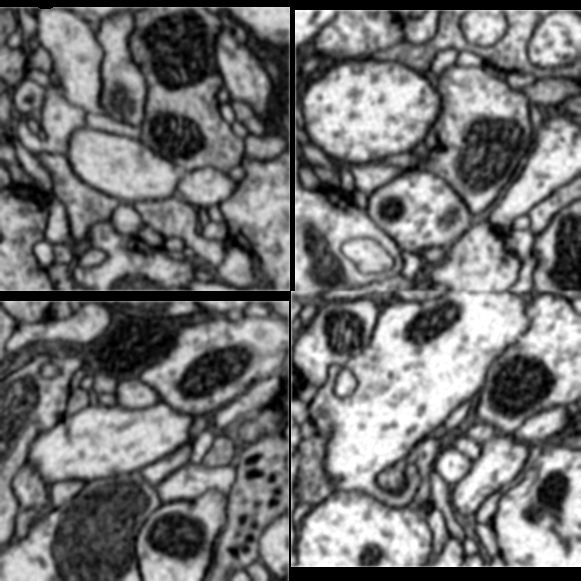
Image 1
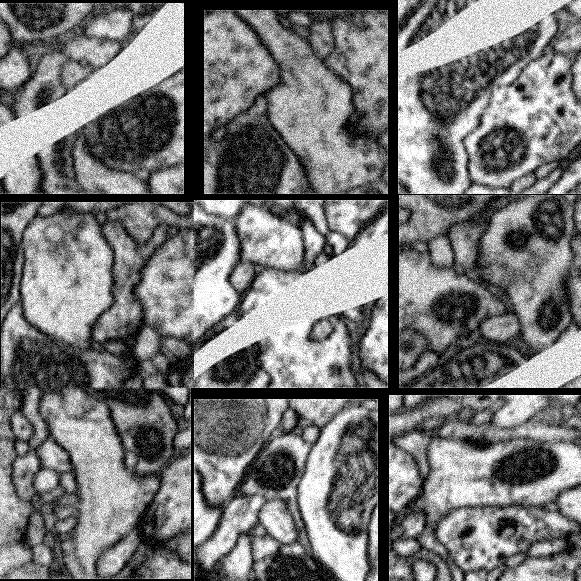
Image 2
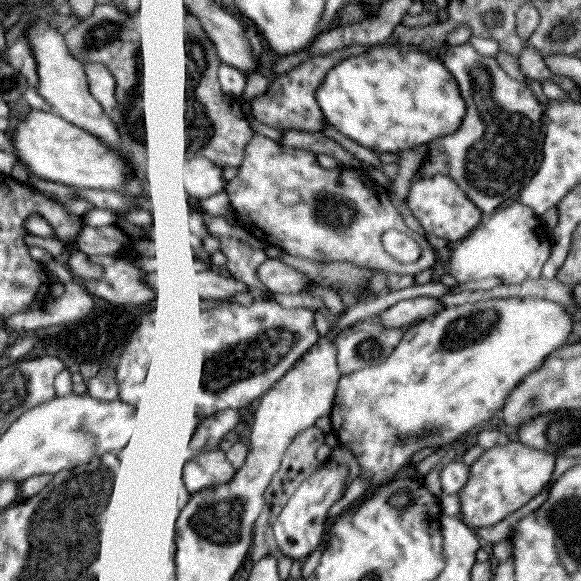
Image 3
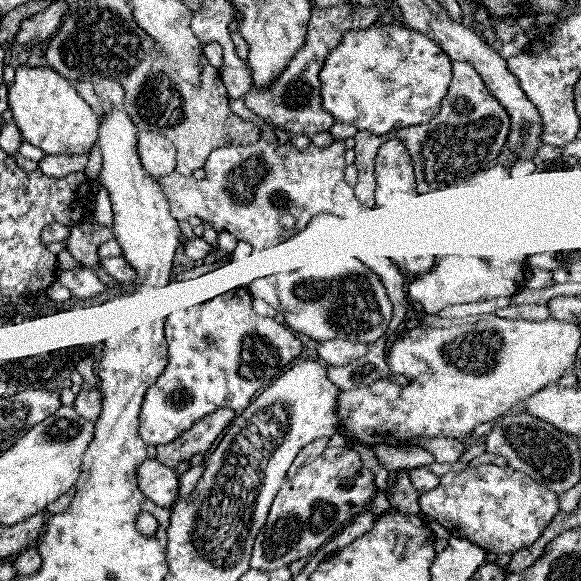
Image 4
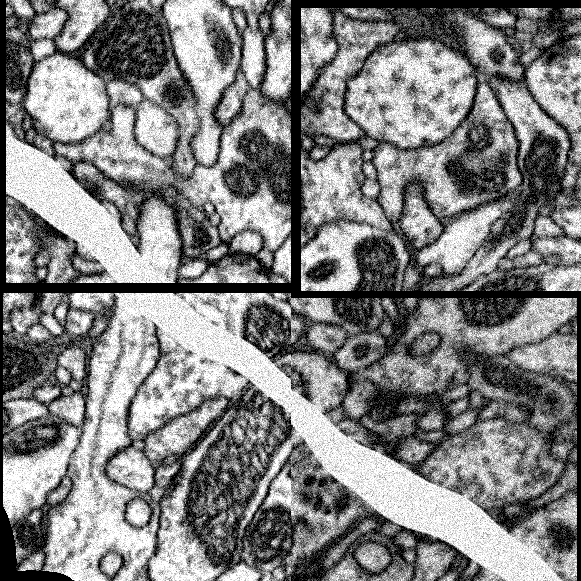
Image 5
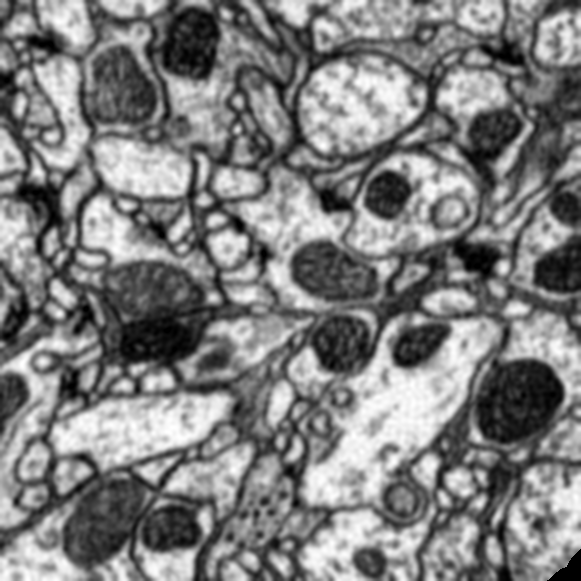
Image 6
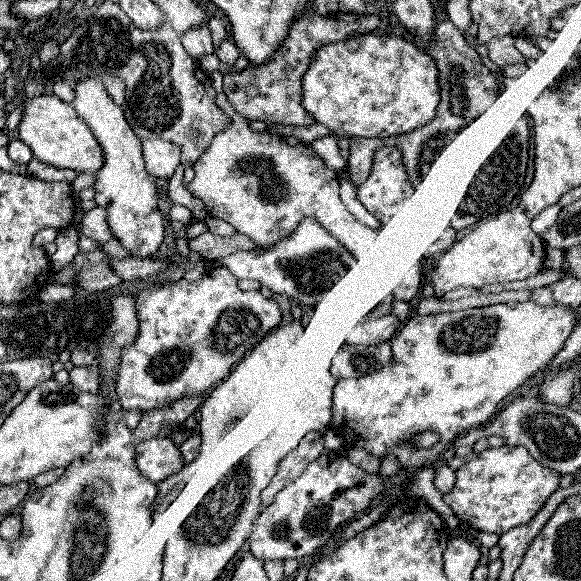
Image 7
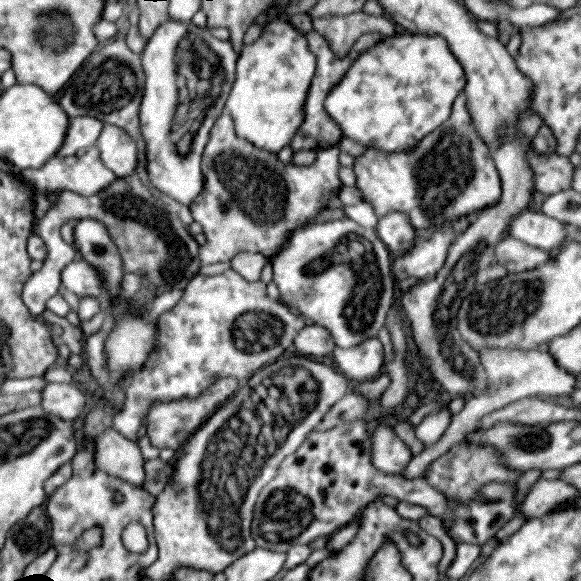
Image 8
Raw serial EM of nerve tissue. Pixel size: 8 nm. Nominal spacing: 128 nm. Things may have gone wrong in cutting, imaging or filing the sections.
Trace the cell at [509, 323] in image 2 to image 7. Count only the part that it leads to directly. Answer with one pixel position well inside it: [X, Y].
[371, 332]

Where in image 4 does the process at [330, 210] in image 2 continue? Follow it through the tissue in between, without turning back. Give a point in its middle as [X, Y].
[199, 440]

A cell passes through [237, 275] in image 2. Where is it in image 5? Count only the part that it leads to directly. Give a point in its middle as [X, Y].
[59, 494]

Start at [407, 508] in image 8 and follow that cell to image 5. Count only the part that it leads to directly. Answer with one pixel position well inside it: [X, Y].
[405, 541]

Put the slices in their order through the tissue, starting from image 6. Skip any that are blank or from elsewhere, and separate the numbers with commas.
6, 1, 3, 7, 4, 5, 8, 2

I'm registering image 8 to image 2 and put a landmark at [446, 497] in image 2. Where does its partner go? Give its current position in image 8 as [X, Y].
[431, 467]

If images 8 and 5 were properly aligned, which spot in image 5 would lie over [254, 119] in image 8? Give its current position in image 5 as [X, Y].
[269, 97]

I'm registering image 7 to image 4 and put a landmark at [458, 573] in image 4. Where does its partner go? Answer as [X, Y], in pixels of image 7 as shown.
[464, 561]

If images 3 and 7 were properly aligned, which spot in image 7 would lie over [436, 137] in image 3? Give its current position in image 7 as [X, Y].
[401, 125]

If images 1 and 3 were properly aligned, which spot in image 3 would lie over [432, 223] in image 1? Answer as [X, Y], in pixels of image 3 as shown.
[457, 215]

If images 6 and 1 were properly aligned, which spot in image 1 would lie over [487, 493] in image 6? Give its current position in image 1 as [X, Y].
[487, 479]

